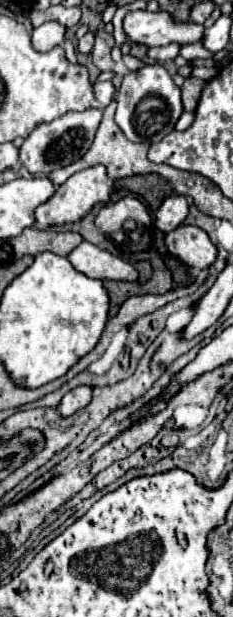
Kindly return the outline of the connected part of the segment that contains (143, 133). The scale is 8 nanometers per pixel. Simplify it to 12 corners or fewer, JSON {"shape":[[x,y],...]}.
{"shape":[[160,63],[128,71],[116,123],[134,143],[162,141],[184,111]]}

